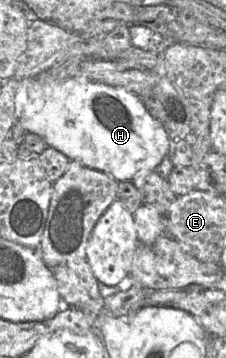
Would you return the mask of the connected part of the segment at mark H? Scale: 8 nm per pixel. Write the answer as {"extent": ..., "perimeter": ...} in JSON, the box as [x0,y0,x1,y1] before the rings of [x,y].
{"extent":[17,75,169,181],"perimeter":[[[78,75],[61,81],[41,81],[39,77],[20,81],[20,93],[28,93],[28,101],[17,122],[27,133],[40,135],[70,160],[102,171],[119,181],[133,181],[155,171],[168,155],[169,137],[160,120],[147,109],[142,98],[121,87],[91,81]]]}

